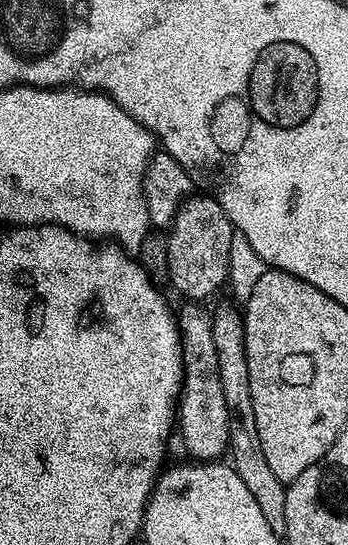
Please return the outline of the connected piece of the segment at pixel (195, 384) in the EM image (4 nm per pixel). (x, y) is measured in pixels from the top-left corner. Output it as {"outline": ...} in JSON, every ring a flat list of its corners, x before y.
{"outline":[[187,301,183,303,183,308,178,308,177,319,181,324,181,338,185,344,185,370,183,372,183,385,181,388,181,394,179,397,179,402,177,404,177,423,181,428,181,434,183,436,183,447,185,451,188,451,190,458,195,461,219,461,228,454,229,448,227,442,229,441,229,409,225,409,225,398,222,392,222,383,220,374,218,372,218,363,217,363,217,348,213,345,213,333,211,332,211,316,209,314,208,308,203,308,205,306,200,305,195,301]]}

